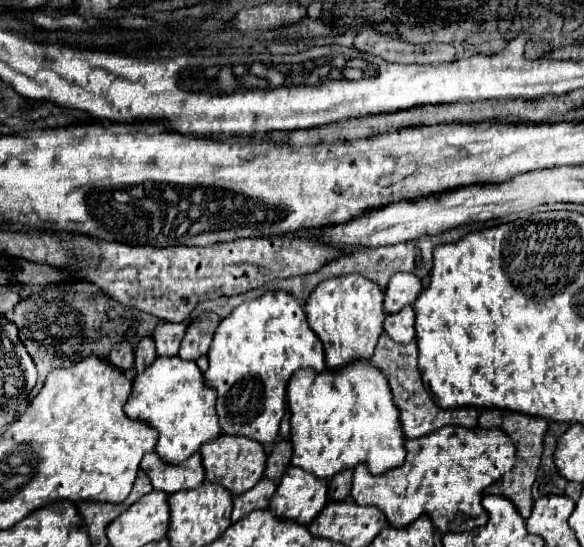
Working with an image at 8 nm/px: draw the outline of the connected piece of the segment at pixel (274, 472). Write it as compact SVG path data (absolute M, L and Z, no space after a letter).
M287 439L275 443L275 447L273 447L273 451L271 451L269 459L267 459L265 477L269 477L271 481L279 483L283 473L285 473L285 469L289 467L289 457L293 457L291 453L293 453L293 445L289 445Z

